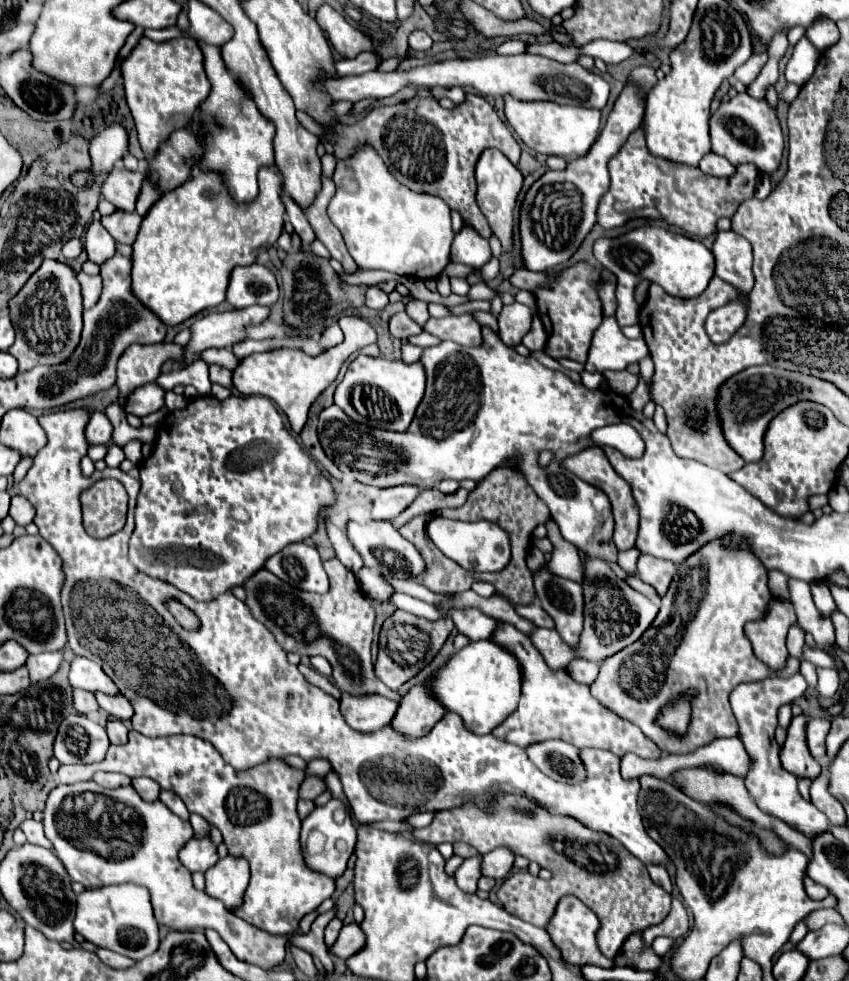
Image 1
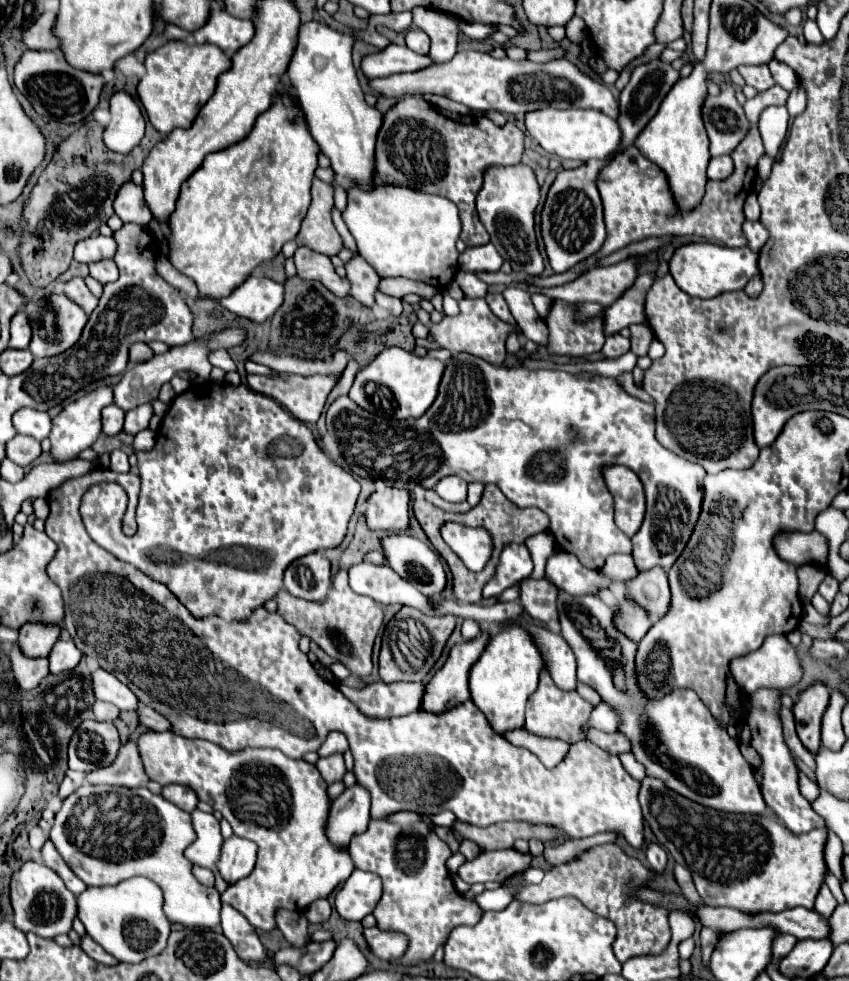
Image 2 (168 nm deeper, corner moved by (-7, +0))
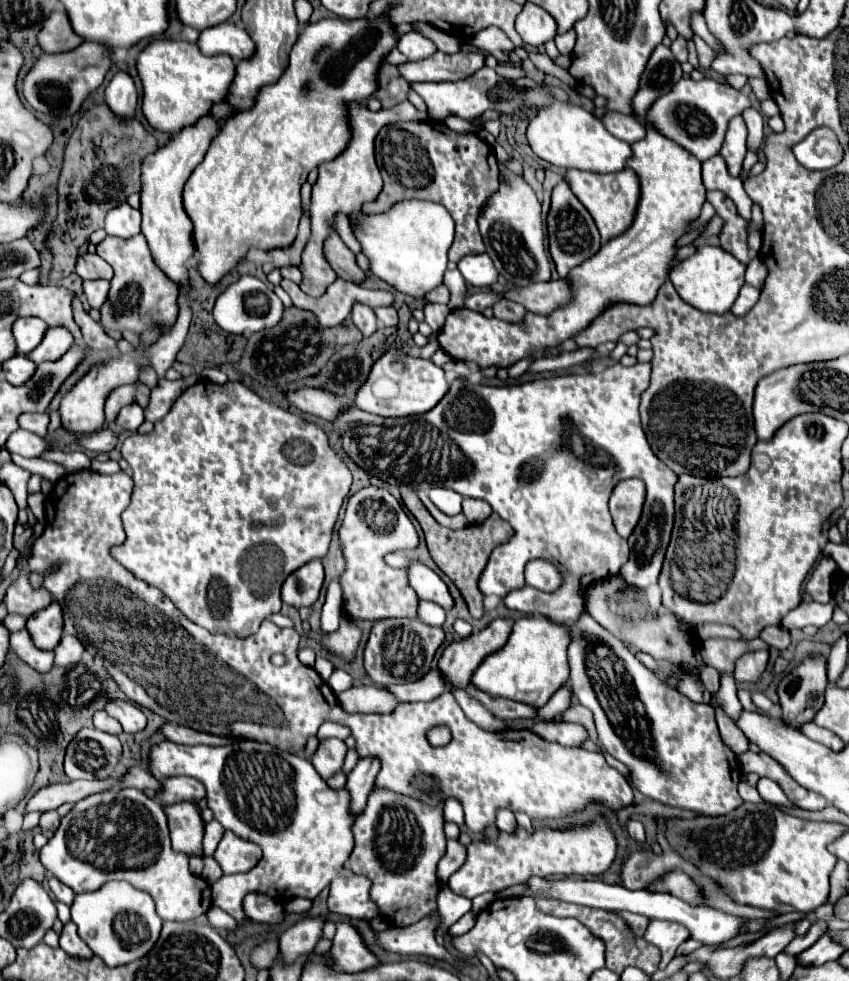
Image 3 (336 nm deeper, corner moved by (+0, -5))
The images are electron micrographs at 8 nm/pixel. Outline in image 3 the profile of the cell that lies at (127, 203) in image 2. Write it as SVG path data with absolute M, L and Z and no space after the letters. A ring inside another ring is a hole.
M123 201L107 213L105 231L109 235L127 239L127 237L133 237L141 231L139 223L141 223L141 213L137 209L133 209L127 201Z

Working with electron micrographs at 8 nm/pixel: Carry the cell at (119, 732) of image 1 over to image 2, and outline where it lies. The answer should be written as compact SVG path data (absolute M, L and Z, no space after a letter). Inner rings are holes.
M128 742L120 748L114 764L86 774L86 780L90 784L112 784L112 786L124 786L124 788L138 788L138 786L148 784L148 774L138 756L136 744Z

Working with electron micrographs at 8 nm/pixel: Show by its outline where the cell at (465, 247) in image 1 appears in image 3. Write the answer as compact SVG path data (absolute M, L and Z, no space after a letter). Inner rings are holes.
M487 253L463 257L457 263L457 269L465 277L465 281L473 287L489 287L497 281L497 269Z

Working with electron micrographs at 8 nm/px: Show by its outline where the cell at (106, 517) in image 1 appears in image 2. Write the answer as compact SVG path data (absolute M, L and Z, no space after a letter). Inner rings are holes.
M210 380L178 394L162 418L155 447L136 456L142 478L136 508L138 532L134 536L122 532L126 492L110 482L96 484L84 494L80 504L84 526L97 544L120 560L148 572L152 580L164 584L200 618L220 616L228 622L248 620L256 608L276 598L282 590L282 576L290 562L318 550L340 546L360 494L358 480L322 452L304 422L272 398L244 384L230 386L228 382ZM216 436L224 436L224 456L216 456Z

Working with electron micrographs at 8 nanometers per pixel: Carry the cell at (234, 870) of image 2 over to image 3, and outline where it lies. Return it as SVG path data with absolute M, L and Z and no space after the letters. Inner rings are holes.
M225 831L225 835L223 835L223 839L221 839L213 857L221 865L225 875L245 873L259 863L261 847L255 845L255 843L239 839L231 831Z

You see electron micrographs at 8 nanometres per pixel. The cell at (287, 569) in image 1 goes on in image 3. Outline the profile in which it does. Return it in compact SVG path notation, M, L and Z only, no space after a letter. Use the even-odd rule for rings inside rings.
M315 559L299 567L285 579L281 587L281 599L297 609L311 607L319 597L321 585L323 585L323 565L319 559Z

